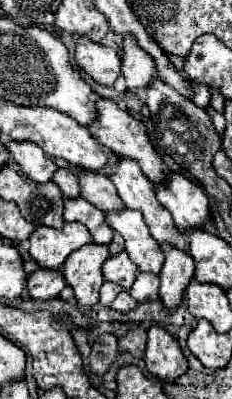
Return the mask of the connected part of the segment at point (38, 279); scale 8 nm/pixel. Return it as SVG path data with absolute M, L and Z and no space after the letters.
M38 268L28 276L28 294L30 298L36 298L36 300L58 298L64 286L66 286L66 280L60 270Z

